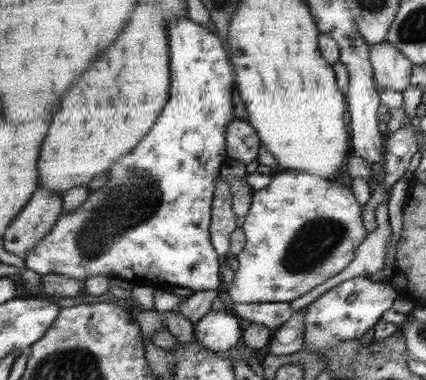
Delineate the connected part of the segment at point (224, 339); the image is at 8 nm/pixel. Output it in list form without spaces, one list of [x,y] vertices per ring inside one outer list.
[[[208,311],[193,325],[192,332],[197,344],[222,354],[241,342],[237,319],[225,312]]]

